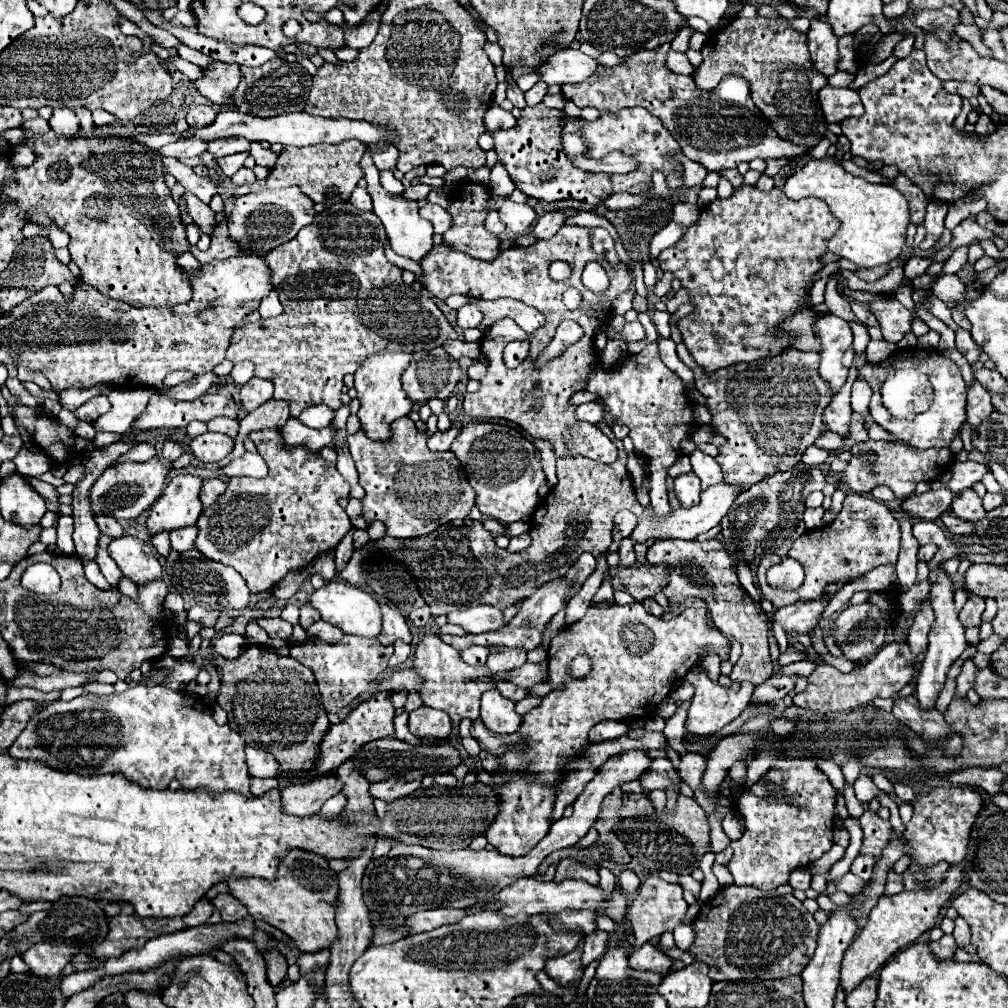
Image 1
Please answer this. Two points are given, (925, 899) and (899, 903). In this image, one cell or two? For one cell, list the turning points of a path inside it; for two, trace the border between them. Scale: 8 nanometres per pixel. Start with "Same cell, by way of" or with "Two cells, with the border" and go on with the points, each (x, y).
Same cell, by way of (912, 904)

